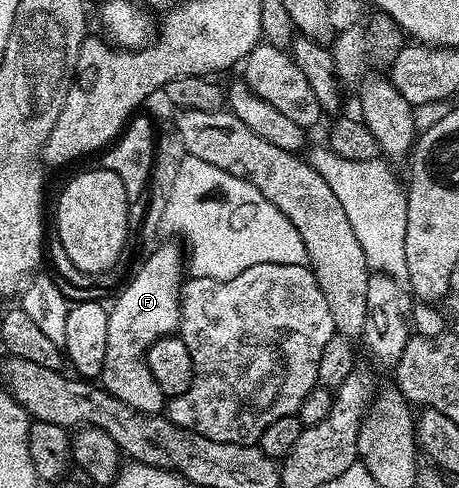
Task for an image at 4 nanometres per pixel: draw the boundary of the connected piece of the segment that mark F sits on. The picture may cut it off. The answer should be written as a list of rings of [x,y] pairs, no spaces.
[[[164,246],[160,250],[154,250],[142,262],[142,267],[134,274],[134,279],[127,281],[117,291],[118,299],[108,310],[108,348],[102,350],[102,372],[100,385],[107,390],[116,400],[128,404],[141,414],[161,415],[165,411],[168,396],[156,384],[152,372],[146,363],[146,353],[151,344],[161,338],[171,337],[177,331],[180,320],[180,291],[184,283],[184,258],[177,254],[170,246]]]

